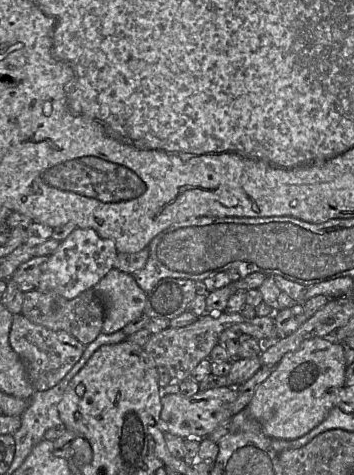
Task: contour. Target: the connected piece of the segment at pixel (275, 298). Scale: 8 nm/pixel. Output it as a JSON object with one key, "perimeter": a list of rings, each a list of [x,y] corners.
{"perimeter":[[[267,276],[258,290],[262,294],[262,302],[276,311],[303,304],[306,301],[307,287],[282,276]]]}

